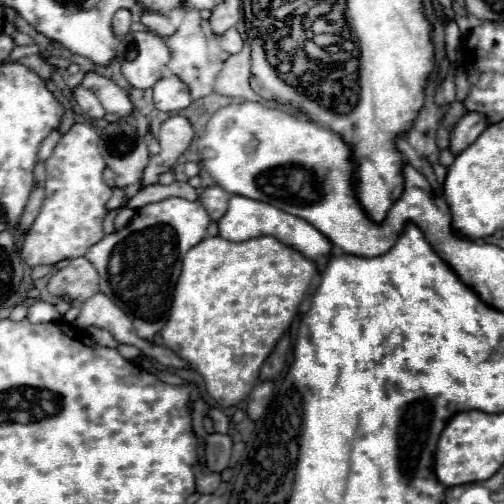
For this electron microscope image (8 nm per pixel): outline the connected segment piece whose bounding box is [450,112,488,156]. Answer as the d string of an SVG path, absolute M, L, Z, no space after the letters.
M476 112L464 114L450 132L450 152L454 156L458 156L464 148L468 148L486 130L486 126L488 126L488 122L482 114L476 114Z

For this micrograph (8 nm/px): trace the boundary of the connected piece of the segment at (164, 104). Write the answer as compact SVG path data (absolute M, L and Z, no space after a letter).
M174 74L160 78L158 84L154 84L154 104L162 112L178 112L188 108L192 102L190 88Z

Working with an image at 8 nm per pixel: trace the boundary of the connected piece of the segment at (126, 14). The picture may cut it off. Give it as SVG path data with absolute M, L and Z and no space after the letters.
M126 8L118 10L116 16L114 16L114 20L112 20L114 34L118 34L118 36L126 34L130 30L130 26L132 26L132 14L130 14L130 10L126 10Z

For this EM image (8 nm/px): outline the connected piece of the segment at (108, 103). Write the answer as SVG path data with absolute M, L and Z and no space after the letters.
M98 72L86 74L82 86L88 88L90 92L94 92L102 100L102 106L106 108L106 112L110 112L110 114L114 114L118 118L128 118L134 112L134 104L130 102L126 90L118 88L112 80L100 76Z

